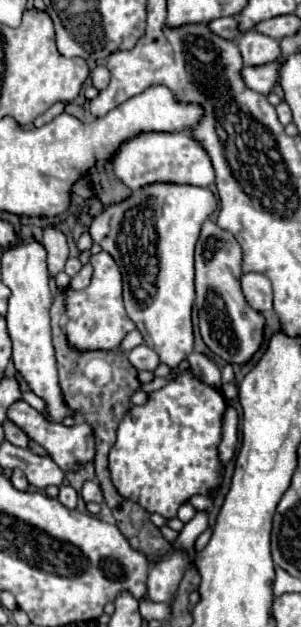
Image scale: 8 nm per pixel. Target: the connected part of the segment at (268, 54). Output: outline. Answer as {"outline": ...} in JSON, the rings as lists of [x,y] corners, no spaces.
{"outline":[[[248,30],[244,32],[238,40],[236,40],[244,66],[262,66],[268,62],[274,62],[282,56],[280,52],[280,44],[278,40],[264,36],[256,30]]]}

